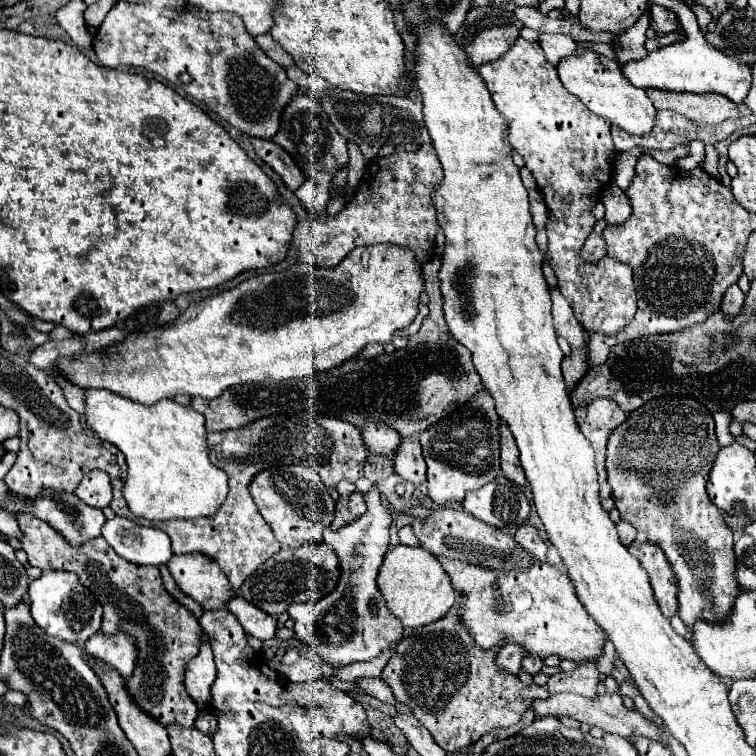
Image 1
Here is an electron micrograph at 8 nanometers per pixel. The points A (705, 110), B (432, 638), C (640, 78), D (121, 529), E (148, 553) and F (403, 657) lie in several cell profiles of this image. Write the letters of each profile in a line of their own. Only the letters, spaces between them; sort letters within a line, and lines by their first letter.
A
B F
C
D E

